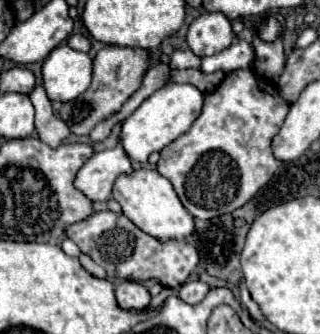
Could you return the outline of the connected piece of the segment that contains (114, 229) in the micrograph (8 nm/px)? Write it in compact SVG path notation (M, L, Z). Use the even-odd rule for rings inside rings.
M97 211L89 219L67 227L67 237L77 243L77 247L89 255L95 263L105 267L107 277L117 277L123 281L143 283L147 279L157 279L163 287L179 289L191 271L199 263L199 253L187 241L167 241L159 243L155 237L143 233L125 215L113 211Z

